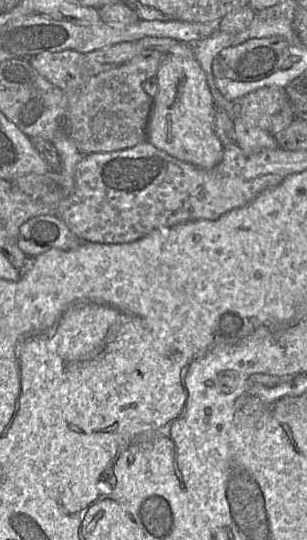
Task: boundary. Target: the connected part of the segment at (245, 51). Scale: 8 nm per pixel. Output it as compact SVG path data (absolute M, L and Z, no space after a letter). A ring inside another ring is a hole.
M283 36L251 38L237 45L221 50L213 59L212 76L214 79L235 81L257 81L282 69L282 63L289 56L291 44Z

